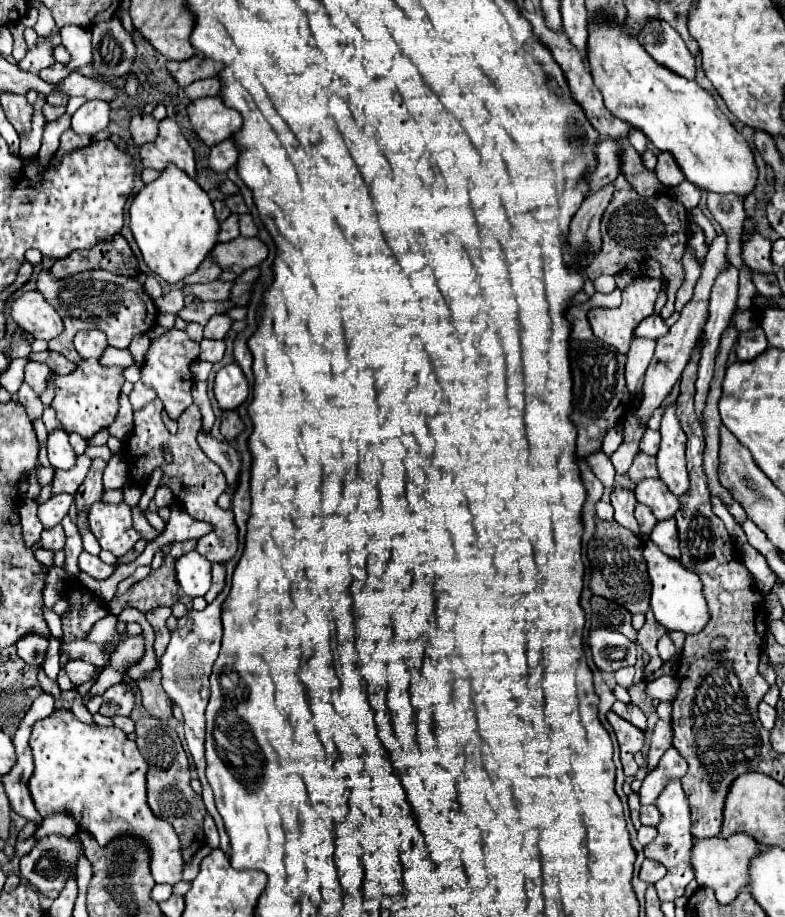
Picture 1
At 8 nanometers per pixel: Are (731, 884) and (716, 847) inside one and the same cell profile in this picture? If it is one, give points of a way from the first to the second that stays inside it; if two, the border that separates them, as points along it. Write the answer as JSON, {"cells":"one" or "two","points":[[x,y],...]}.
{"cells":"one","points":[[725,866]]}

